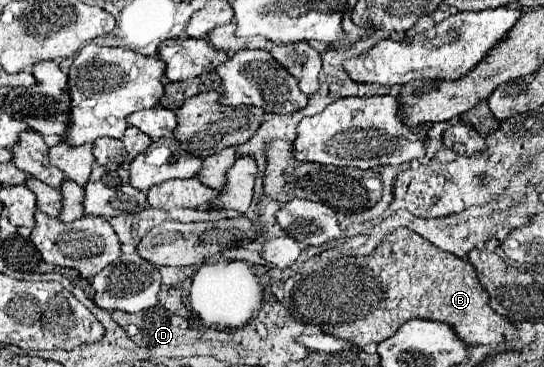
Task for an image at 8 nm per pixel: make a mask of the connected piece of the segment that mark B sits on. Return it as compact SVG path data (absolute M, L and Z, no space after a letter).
M400 227L384 237L384 241L366 257L346 257L330 265L330 335L352 343L352 347L364 349L370 343L378 343L394 335L394 331L408 319L430 319L438 323L448 323L456 335L468 345L494 345L502 341L512 341L518 337L514 325L494 313L488 307L488 295L478 283L476 269L466 261L448 251L438 249L430 241L422 239L418 233Z

